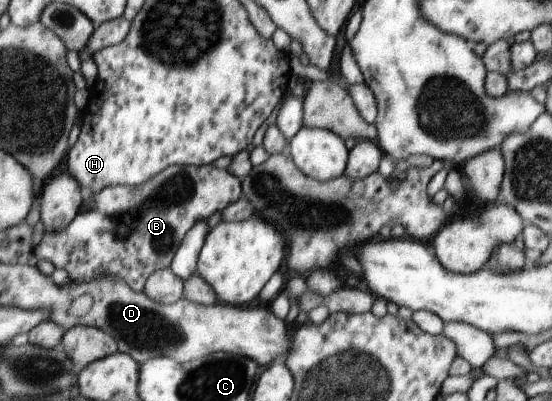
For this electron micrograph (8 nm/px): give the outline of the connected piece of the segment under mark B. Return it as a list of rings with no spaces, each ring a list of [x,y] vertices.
[[[173,165],[163,169],[152,180],[139,186],[111,185],[83,202],[77,217],[67,225],[65,231],[44,230],[40,243],[34,248],[37,259],[51,261],[57,268],[66,270],[69,277],[79,283],[97,281],[99,277],[114,276],[128,282],[131,289],[143,293],[148,279],[160,269],[169,269],[173,257],[181,247],[185,236],[197,221],[222,212],[244,196],[242,180],[211,165]]]

